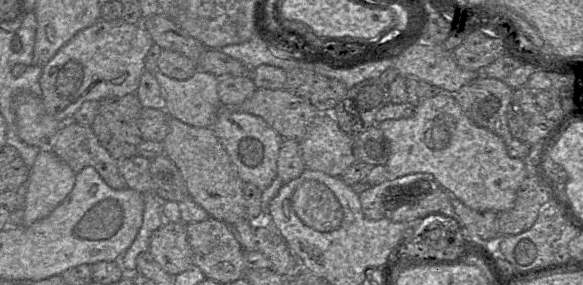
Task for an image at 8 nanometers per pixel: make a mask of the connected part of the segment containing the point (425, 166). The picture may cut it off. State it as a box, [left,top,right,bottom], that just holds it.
[376,94,526,212]

